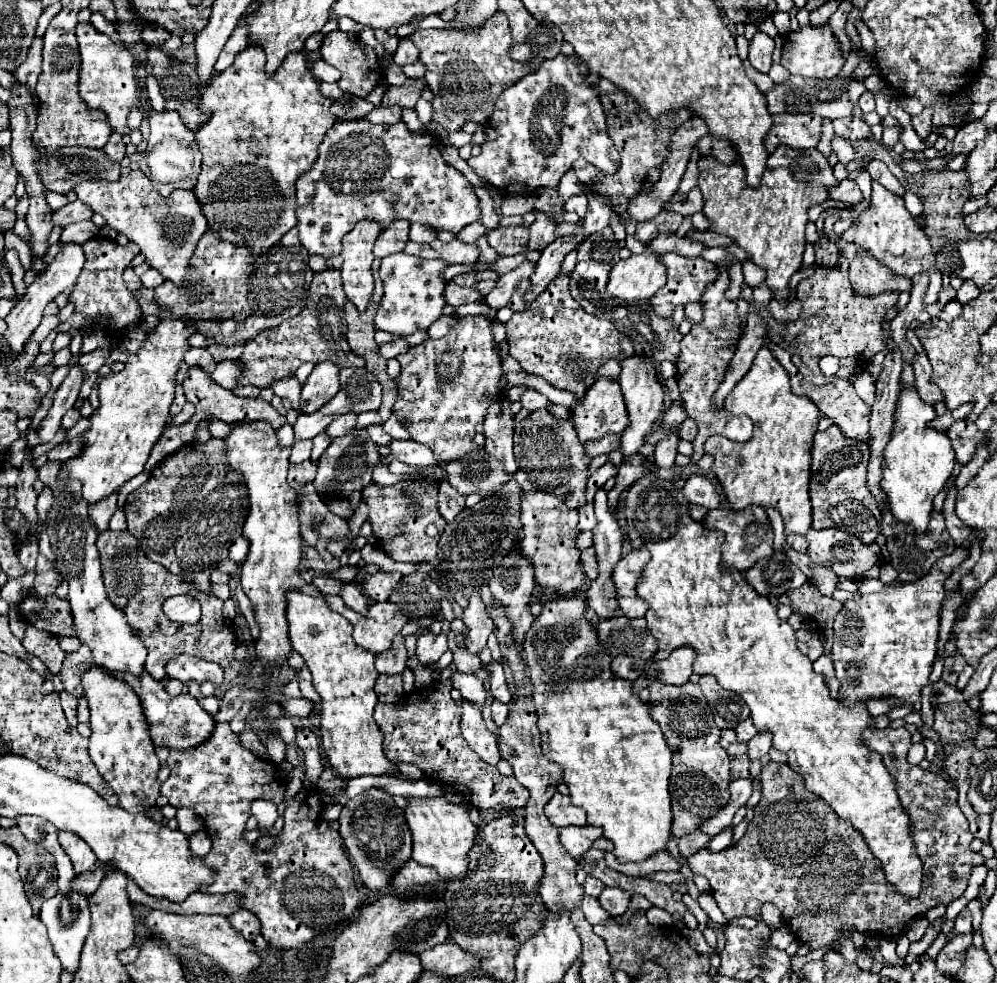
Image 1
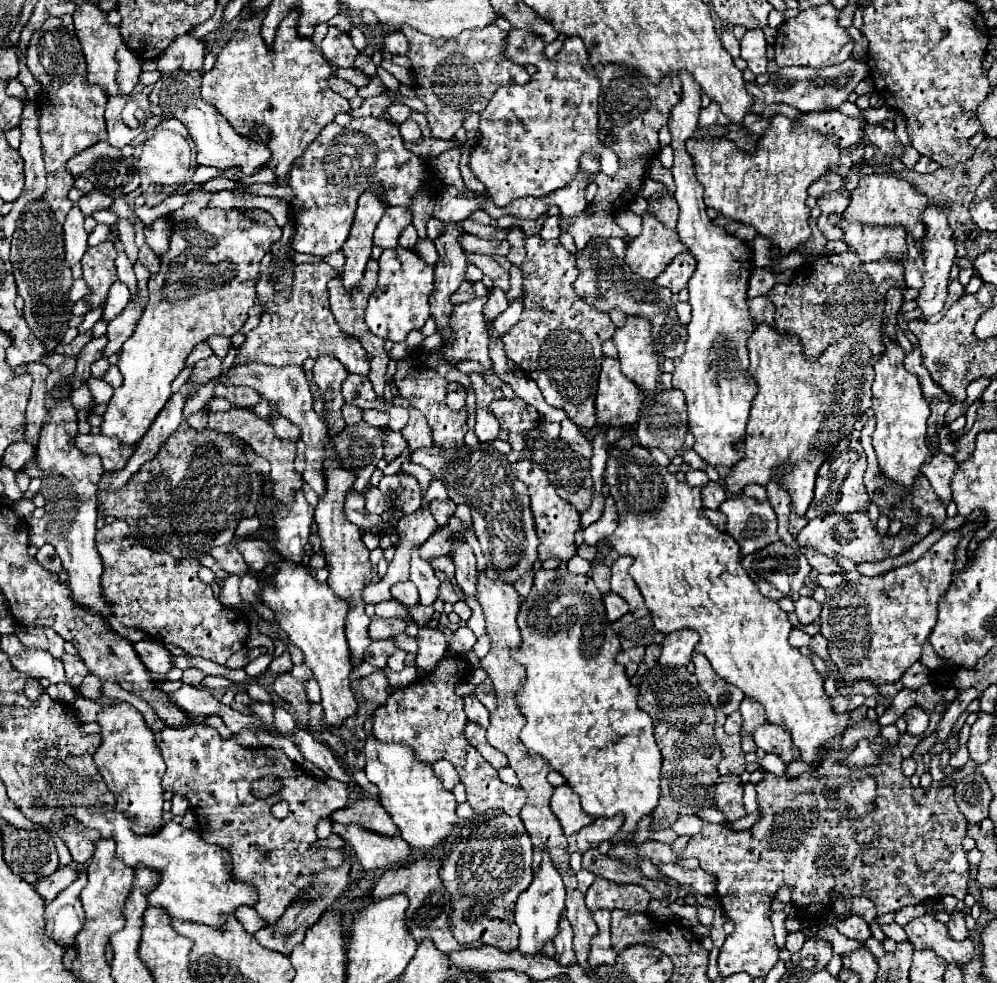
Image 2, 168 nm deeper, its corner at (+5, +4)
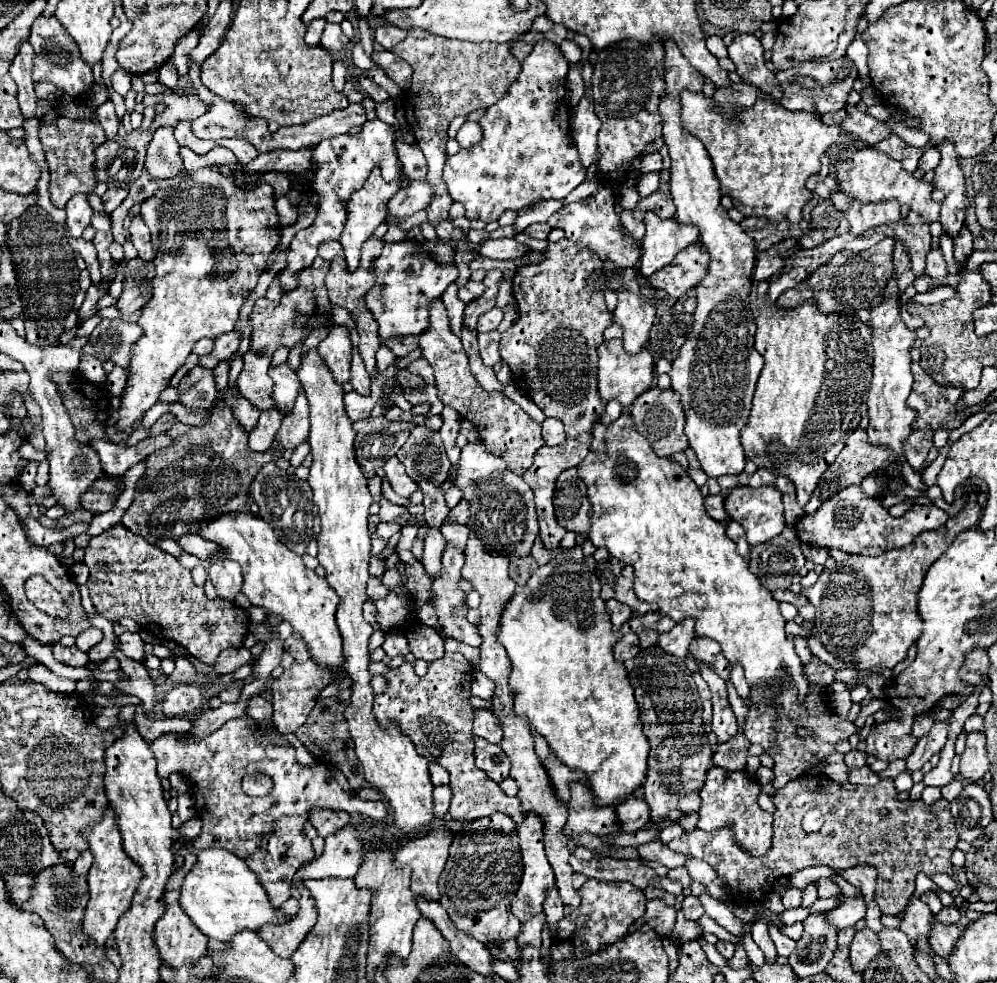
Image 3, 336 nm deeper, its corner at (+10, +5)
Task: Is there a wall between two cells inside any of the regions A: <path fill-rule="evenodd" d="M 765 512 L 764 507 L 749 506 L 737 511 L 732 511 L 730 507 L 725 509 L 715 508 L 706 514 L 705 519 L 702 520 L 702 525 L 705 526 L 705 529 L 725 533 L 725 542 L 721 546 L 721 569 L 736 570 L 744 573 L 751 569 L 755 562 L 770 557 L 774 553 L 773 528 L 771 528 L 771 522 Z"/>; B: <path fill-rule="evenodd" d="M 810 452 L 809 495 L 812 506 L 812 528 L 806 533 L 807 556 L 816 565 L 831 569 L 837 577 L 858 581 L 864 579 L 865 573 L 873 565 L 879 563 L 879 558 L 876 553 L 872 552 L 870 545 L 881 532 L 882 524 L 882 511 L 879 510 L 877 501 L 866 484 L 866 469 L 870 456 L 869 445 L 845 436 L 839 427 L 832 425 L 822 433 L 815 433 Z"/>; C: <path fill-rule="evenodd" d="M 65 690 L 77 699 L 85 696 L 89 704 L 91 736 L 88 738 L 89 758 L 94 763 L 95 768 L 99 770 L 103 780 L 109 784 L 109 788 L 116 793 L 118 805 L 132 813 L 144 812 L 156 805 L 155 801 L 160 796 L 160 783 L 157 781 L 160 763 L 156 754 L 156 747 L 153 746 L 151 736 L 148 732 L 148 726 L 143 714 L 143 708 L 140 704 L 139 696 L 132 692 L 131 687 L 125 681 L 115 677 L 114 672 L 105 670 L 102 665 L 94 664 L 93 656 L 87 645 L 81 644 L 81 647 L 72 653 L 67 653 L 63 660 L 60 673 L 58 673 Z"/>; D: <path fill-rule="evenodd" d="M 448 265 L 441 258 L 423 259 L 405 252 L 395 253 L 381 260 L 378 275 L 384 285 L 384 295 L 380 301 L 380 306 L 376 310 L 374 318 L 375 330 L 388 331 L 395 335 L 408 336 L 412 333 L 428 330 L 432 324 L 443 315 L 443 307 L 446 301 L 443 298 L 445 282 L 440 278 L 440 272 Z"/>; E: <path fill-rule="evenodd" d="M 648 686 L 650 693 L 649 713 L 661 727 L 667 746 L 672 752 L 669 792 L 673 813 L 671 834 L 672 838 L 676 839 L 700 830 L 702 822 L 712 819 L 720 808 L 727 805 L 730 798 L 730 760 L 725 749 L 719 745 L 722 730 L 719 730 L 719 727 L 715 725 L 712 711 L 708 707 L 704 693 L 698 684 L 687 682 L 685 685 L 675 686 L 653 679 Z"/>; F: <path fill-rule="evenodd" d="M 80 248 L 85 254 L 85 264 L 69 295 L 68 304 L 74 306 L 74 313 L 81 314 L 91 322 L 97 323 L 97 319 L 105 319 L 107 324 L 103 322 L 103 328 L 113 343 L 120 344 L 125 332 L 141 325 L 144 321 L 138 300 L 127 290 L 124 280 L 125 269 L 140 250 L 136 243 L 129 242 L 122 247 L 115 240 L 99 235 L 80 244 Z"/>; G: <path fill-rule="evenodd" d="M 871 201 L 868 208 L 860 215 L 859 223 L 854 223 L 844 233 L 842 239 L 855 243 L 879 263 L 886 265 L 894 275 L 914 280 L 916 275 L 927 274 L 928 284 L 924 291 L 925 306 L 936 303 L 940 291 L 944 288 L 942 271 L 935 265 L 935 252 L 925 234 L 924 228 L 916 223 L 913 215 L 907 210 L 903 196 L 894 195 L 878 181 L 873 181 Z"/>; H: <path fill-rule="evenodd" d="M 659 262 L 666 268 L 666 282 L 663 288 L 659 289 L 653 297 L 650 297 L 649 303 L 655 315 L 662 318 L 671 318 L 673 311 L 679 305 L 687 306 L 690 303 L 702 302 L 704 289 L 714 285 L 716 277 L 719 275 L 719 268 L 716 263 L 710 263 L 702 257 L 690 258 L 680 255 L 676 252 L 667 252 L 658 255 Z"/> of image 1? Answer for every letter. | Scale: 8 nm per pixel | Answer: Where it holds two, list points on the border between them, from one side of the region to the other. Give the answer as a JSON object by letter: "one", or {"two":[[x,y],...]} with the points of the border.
{"A":"one","B":{"two":[[811,528],[841,529],[858,536],[869,546]]},"C":{"two":[[93,664],[81,676],[84,695]]},"D":"one","E":"one","F":"one","G":"one","H":"one"}

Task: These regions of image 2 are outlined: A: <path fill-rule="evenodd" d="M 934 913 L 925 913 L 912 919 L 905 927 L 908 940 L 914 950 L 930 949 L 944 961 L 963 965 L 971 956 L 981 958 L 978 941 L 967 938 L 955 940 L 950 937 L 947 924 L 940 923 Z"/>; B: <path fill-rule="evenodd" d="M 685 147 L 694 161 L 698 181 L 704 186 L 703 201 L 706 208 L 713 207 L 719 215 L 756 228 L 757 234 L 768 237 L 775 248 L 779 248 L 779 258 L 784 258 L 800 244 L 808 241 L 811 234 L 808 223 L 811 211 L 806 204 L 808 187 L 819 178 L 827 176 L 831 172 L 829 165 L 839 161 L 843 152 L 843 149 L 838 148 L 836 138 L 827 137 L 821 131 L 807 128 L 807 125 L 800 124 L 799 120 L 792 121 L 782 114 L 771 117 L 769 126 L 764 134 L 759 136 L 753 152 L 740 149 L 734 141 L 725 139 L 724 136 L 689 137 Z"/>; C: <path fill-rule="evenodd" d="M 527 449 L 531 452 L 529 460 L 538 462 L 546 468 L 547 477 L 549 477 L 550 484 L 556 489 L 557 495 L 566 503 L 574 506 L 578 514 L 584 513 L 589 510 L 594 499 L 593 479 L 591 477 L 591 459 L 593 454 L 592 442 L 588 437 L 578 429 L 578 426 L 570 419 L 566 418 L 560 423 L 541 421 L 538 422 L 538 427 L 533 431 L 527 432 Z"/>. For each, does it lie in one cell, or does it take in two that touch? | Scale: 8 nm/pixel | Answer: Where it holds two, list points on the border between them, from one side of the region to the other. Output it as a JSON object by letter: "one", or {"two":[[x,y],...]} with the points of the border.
{"A":"one","B":"one","C":{"two":[[560,423],[559,438],[568,447],[588,459]]}}

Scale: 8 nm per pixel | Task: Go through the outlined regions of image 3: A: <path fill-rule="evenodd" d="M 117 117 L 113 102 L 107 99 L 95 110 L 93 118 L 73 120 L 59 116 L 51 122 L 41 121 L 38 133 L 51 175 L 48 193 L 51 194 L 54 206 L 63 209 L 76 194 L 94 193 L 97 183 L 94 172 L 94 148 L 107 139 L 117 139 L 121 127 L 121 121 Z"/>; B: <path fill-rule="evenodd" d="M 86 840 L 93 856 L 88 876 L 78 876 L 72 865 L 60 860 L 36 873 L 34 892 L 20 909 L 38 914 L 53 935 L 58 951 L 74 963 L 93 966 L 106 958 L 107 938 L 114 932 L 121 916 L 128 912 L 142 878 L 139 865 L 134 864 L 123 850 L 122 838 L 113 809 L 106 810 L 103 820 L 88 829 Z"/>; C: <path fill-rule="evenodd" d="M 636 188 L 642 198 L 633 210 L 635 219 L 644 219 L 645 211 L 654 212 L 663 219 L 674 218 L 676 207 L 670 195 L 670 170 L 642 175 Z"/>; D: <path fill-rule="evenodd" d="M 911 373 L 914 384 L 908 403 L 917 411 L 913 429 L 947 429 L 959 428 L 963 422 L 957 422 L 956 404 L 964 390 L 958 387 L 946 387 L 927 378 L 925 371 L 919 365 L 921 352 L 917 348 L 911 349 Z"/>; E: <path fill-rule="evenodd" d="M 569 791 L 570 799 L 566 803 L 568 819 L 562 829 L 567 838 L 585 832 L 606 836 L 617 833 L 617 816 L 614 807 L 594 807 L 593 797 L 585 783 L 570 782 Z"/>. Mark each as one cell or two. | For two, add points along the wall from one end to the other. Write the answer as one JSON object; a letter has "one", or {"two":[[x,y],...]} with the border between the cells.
{"A":{"two":[[95,112],[97,121],[102,127],[104,135],[108,138]]},"B":{"two":[[86,877],[87,892],[80,919],[81,932],[103,949]]},"C":{"two":[[660,172],[660,180],[657,187],[651,193],[642,197]]},"D":"one","E":"one"}

